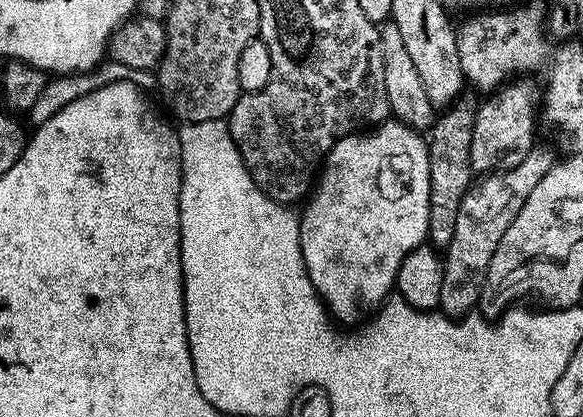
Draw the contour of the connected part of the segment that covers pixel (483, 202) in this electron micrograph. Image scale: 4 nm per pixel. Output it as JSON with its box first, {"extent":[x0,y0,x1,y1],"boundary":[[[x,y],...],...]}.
{"extent":[438,147,557,319],"boundary":[[[533,147],[517,167],[486,174],[480,180],[483,182],[480,185],[479,182],[472,184],[465,199],[461,199],[457,227],[453,230],[453,239],[447,244],[442,262],[443,278],[438,308],[444,317],[462,319],[478,306],[489,263],[493,259],[493,251],[497,251],[497,243],[501,243],[501,235],[509,231],[509,223],[517,219],[517,211],[525,207],[525,199],[529,199],[533,187],[537,187],[537,183],[541,183],[541,179],[545,179],[547,172],[557,164],[557,157],[549,150],[539,148]]]}

